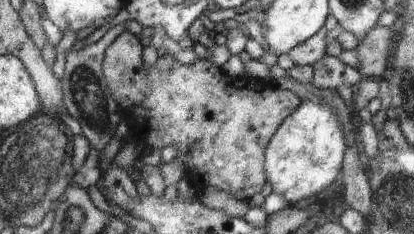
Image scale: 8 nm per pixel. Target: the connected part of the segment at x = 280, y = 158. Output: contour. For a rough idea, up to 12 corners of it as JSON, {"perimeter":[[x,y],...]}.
{"perimeter":[[321,98],[273,136],[273,192],[308,203],[337,181],[345,132]]}

